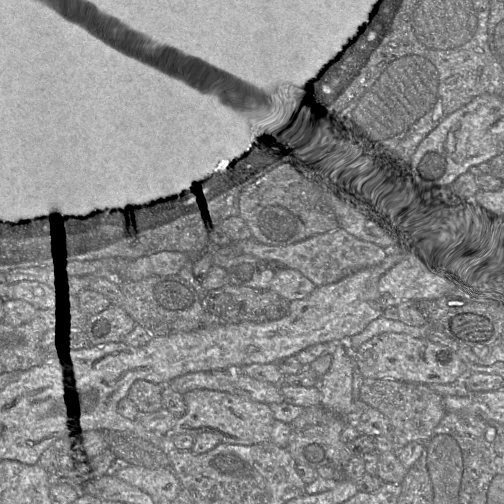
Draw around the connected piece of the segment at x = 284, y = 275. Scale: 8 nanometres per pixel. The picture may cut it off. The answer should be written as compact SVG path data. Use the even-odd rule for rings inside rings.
M280 268L270 282L269 289L289 302L306 298L316 286L302 273L291 268Z

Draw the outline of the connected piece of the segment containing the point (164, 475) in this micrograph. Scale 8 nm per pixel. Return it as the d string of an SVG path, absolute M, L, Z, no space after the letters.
M127 465L115 475L149 494L156 503L174 500L182 489L181 482L170 468Z

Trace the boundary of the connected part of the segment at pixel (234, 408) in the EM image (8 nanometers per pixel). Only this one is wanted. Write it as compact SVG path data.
M198 389L184 394L186 412L180 416L172 434L197 436L203 432L217 434L222 443L235 445L256 445L270 442L270 432L275 421L269 405L252 401L238 394Z

